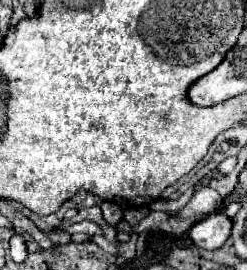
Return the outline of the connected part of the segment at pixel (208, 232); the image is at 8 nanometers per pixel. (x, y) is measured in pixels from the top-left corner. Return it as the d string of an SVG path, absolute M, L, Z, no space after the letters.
M213 213L203 221L195 223L189 231L189 237L197 247L207 251L217 251L227 243L229 231L231 231L231 221L223 213Z

